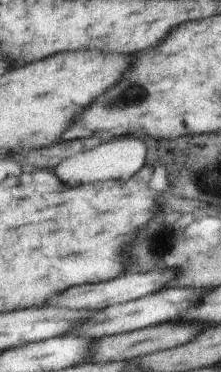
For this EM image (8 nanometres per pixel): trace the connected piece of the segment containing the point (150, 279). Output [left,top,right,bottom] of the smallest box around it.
[42,271,174,309]

